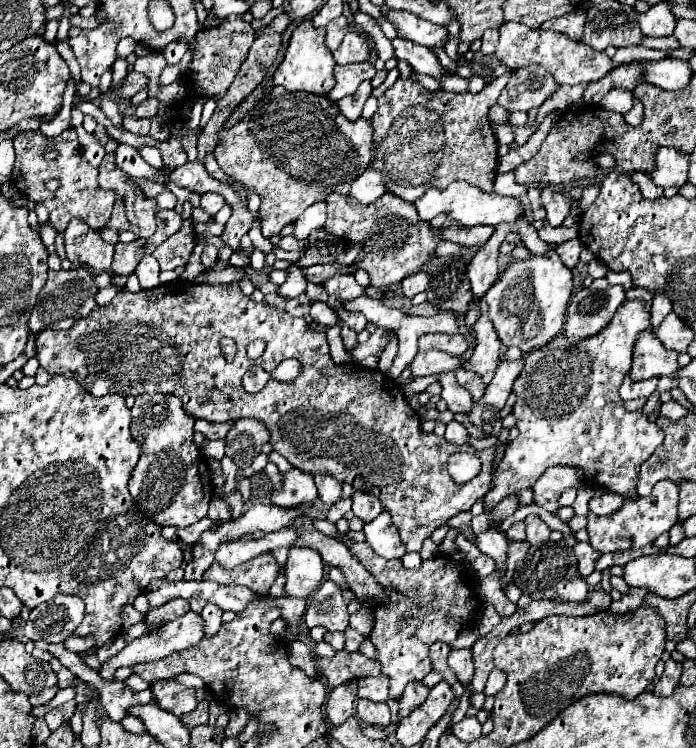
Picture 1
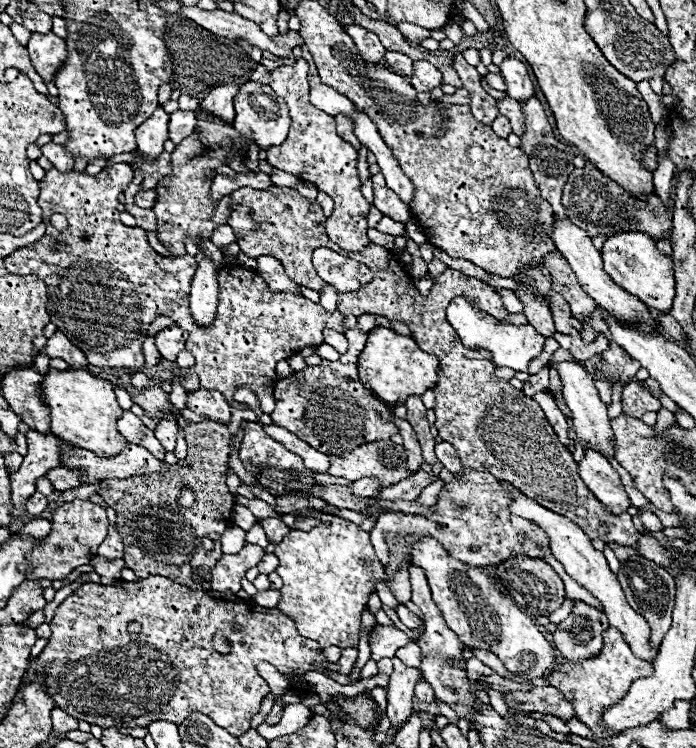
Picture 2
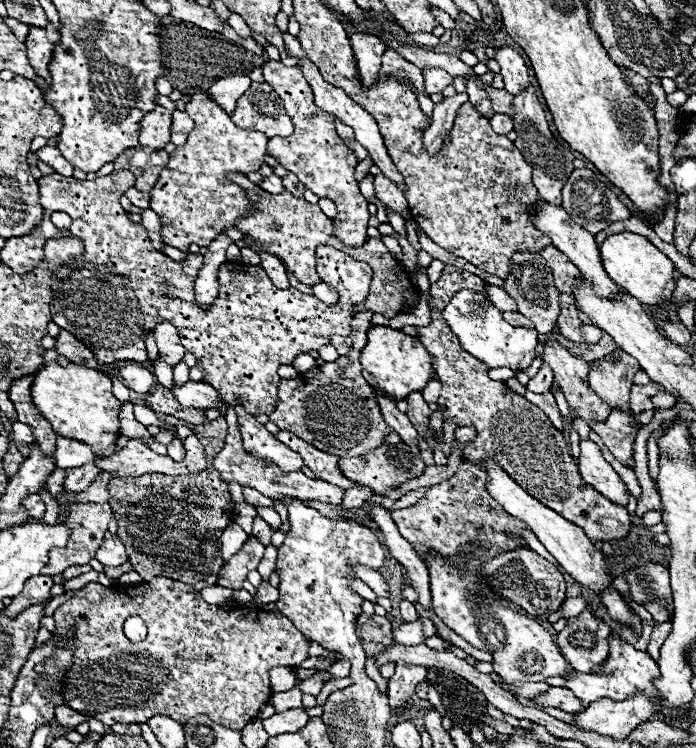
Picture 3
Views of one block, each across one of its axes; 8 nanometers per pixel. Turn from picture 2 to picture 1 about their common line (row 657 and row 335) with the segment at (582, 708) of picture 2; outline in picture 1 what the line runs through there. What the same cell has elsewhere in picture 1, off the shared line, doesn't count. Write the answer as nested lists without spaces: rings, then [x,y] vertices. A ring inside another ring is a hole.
[[[630,300],[630,302],[624,302],[624,304],[620,306],[620,310],[614,314],[612,322],[610,322],[600,334],[590,336],[590,338],[584,338],[584,342],[582,342],[582,340],[574,340],[574,338],[564,338],[562,334],[558,334],[556,338],[552,338],[552,342],[548,342],[548,346],[542,346],[542,348],[538,348],[538,350],[534,350],[534,352],[530,352],[530,354],[526,356],[526,360],[524,360],[524,370],[522,370],[522,374],[518,376],[518,380],[514,382],[514,392],[516,392],[518,400],[516,400],[512,412],[514,412],[514,416],[516,416],[516,426],[518,426],[518,430],[520,430],[520,436],[518,436],[516,440],[512,440],[512,442],[506,446],[506,454],[504,454],[502,462],[496,466],[496,470],[494,470],[494,474],[492,474],[492,488],[490,488],[490,492],[484,496],[484,506],[488,506],[488,508],[490,508],[490,506],[496,506],[502,498],[512,496],[512,494],[518,494],[518,492],[524,490],[524,488],[532,488],[534,482],[544,474],[546,468],[558,466],[558,464],[582,468],[584,474],[586,474],[586,482],[588,482],[590,486],[608,488],[608,490],[618,492],[618,494],[628,496],[628,498],[636,498],[636,496],[638,496],[638,494],[636,494],[636,472],[638,472],[638,466],[656,450],[656,446],[662,444],[664,434],[662,434],[662,430],[660,430],[654,422],[648,422],[646,414],[642,414],[642,412],[626,412],[624,406],[622,406],[622,398],[618,396],[618,388],[620,388],[620,382],[624,380],[624,376],[626,376],[628,370],[630,370],[630,364],[632,364],[632,346],[634,346],[634,340],[636,340],[638,332],[648,330],[648,328],[650,328],[650,312],[644,310],[644,302],[634,302],[634,300]]]

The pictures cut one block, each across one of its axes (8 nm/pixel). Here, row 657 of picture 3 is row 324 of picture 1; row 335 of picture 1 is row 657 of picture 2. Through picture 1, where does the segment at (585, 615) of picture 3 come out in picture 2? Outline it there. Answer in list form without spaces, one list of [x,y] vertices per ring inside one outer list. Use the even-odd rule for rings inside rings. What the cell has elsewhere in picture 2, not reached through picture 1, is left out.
[[[576,600],[570,616],[558,624],[554,632],[554,646],[566,660],[590,660],[602,650],[602,632],[608,630],[604,612]]]

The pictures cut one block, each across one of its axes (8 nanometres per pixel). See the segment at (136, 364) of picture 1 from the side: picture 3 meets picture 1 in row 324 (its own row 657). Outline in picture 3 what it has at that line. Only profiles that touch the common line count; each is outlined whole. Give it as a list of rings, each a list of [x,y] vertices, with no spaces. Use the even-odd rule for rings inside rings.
[[[156,576],[134,586],[102,586],[98,582],[90,582],[76,590],[74,598],[64,602],[54,612],[54,620],[60,640],[64,640],[68,628],[74,628],[72,640],[56,644],[56,648],[72,648],[74,652],[74,664],[64,678],[64,704],[88,718],[100,720],[106,726],[116,722],[144,724],[158,714],[172,716],[172,720],[184,724],[188,718],[206,714],[216,724],[242,730],[268,702],[268,670],[274,666],[298,668],[308,658],[310,644],[310,640],[304,638],[282,614],[272,614],[250,606],[222,610],[220,606],[204,602],[200,592],[188,584],[164,576]],[[128,616],[140,616],[146,620],[148,636],[142,642],[130,642],[124,636],[122,628]]]

